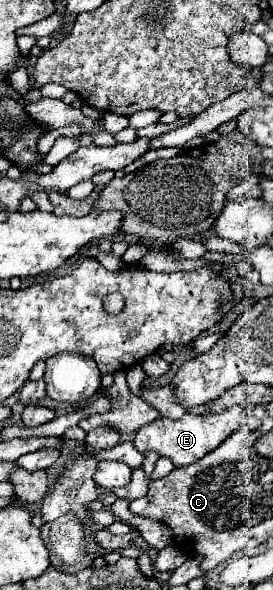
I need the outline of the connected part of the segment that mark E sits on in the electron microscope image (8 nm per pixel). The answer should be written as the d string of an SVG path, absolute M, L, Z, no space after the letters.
M241 405L229 407L223 413L217 415L189 415L185 413L181 419L155 419L151 423L147 423L145 427L141 427L135 435L135 447L137 451L157 451L161 457L169 457L173 459L175 467L185 467L191 465L195 461L199 461L201 457L205 457L209 451L217 449L235 429L239 429L241 425L247 425L247 409Z

